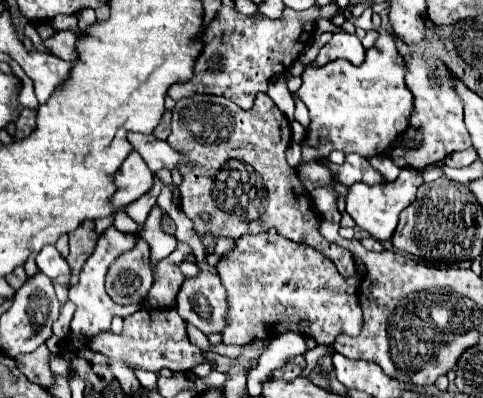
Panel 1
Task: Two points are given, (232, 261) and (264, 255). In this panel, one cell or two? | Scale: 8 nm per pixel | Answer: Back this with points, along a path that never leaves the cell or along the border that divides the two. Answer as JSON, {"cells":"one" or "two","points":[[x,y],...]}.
{"cells":"one","points":[[248,258]]}

